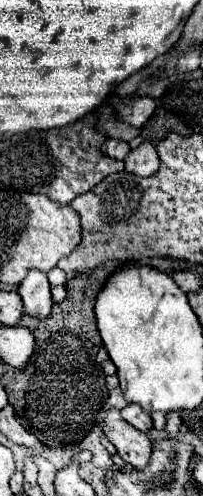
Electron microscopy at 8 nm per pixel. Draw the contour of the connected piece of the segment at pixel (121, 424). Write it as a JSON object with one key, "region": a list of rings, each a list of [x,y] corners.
{"region":[[[108,409],[104,419],[104,435],[116,447],[118,455],[136,469],[142,469],[150,461],[152,443],[146,433],[140,433],[120,415],[120,409]]]}

